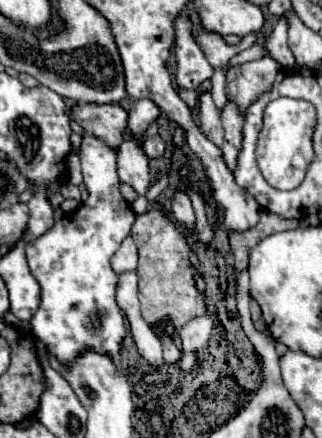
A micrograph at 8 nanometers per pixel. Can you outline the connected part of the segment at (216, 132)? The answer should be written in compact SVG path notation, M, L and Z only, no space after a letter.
M200 93L198 97L198 109L200 109L200 129L206 135L208 141L212 141L214 145L222 145L224 141L224 129L220 123L220 111L216 109L210 93Z

